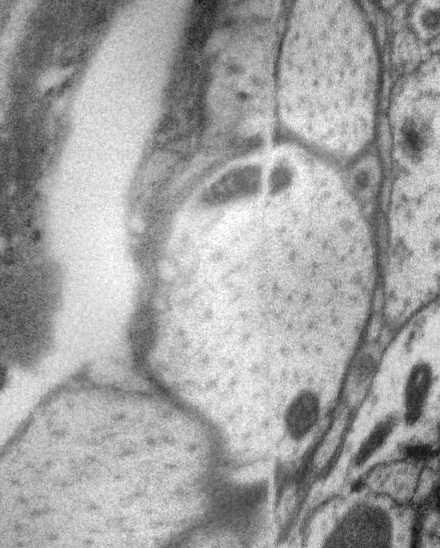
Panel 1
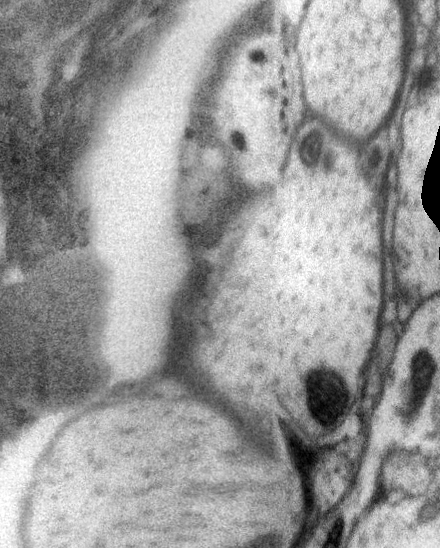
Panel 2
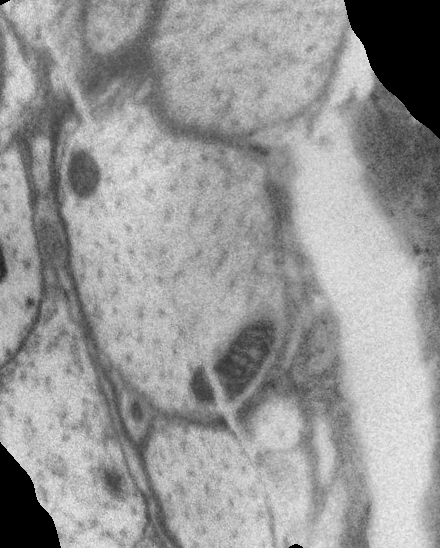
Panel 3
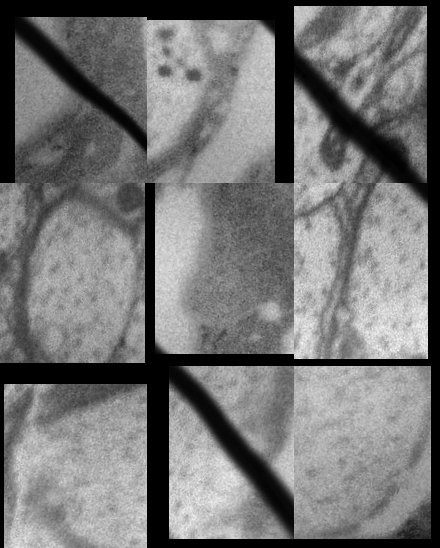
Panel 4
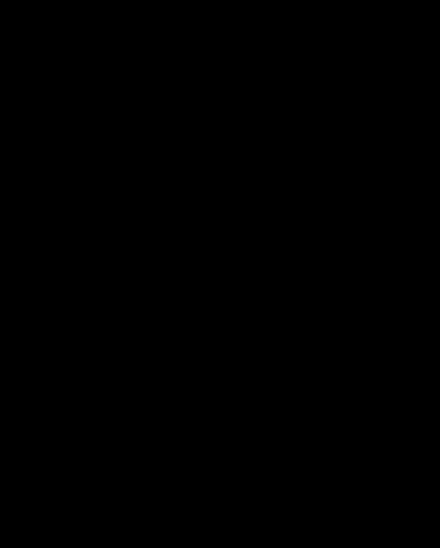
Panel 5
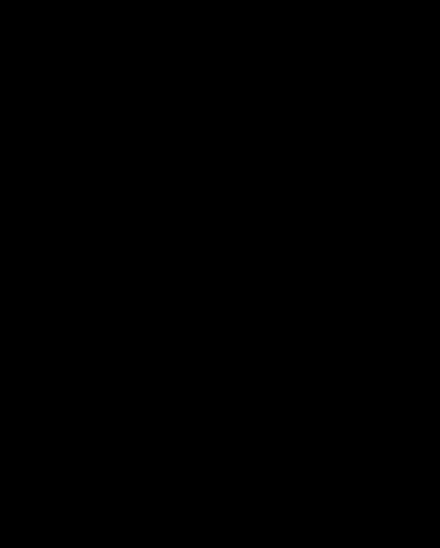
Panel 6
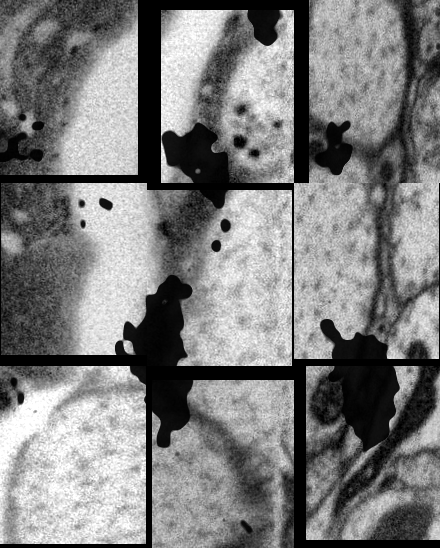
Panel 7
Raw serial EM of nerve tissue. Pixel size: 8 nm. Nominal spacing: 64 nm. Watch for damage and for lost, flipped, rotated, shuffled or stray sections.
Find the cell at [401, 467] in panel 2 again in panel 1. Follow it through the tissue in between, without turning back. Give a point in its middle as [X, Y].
[399, 479]

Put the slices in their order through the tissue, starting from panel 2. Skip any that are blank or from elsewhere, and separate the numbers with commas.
2, 4, 7, 1, 3

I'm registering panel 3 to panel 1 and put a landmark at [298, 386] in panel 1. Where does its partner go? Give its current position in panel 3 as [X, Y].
[97, 205]

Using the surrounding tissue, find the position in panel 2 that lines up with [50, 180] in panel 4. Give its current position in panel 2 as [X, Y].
[102, 17]

